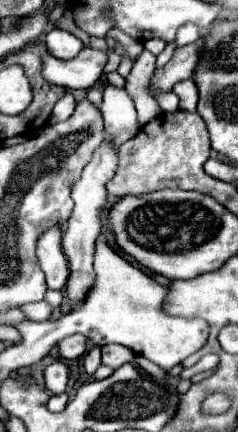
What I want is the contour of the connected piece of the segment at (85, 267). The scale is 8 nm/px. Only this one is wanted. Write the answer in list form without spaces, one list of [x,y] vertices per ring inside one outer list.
[[[105,138],[105,142],[95,150],[93,160],[85,166],[81,178],[73,184],[73,192],[71,198],[75,202],[71,218],[67,220],[67,230],[63,234],[63,252],[69,260],[69,282],[67,282],[67,298],[71,302],[71,306],[79,304],[87,292],[93,286],[95,280],[95,272],[93,272],[93,252],[95,252],[95,240],[101,232],[103,226],[103,214],[107,210],[107,188],[105,184],[115,176],[117,170],[117,152],[113,150],[113,144],[109,138]]]

